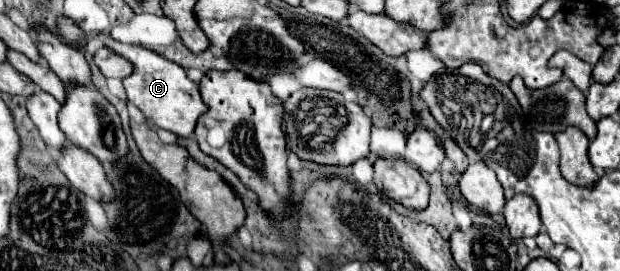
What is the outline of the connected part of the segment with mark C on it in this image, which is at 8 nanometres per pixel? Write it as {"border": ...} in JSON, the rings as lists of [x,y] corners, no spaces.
{"border":[[[95,34],[95,38],[101,40],[103,44],[107,44],[107,48],[121,54],[135,66],[133,74],[123,80],[127,100],[131,104],[135,104],[145,114],[145,118],[151,124],[155,124],[157,128],[165,128],[177,136],[191,136],[199,116],[207,110],[207,106],[203,104],[203,100],[199,96],[197,84],[185,76],[185,70],[181,66],[177,66],[175,62],[169,62],[167,58],[159,56],[153,50],[115,42],[109,34]]]}

